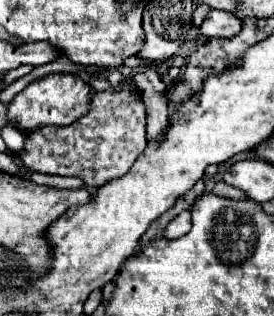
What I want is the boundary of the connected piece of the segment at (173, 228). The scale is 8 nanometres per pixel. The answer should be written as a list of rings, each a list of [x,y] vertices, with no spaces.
[[[184,210],[182,214],[178,214],[166,228],[164,228],[164,236],[166,238],[178,238],[178,236],[184,236],[188,230],[190,230],[190,212]]]

